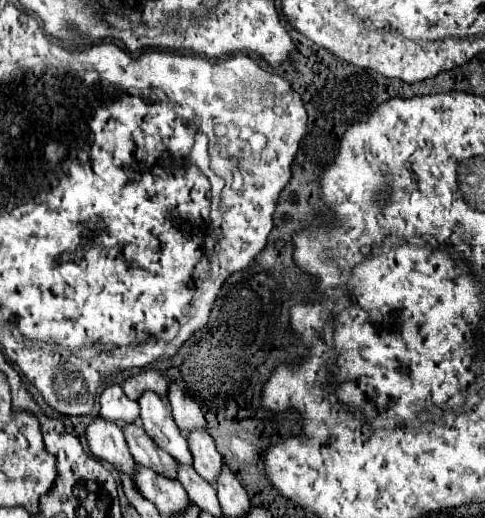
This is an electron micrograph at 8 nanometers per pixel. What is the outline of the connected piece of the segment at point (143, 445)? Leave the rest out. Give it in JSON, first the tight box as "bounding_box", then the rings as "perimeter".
{"bounding_box":[124,424,178,480],"perimeter":[[[140,424],[124,426],[124,436],[126,436],[126,442],[128,442],[132,456],[136,458],[136,462],[140,466],[150,468],[152,472],[162,474],[162,476],[172,478],[172,480],[178,478],[176,460],[172,460],[170,454],[164,454],[164,450],[160,450],[152,442],[152,438],[148,438],[148,434],[144,434],[144,428]]]}

